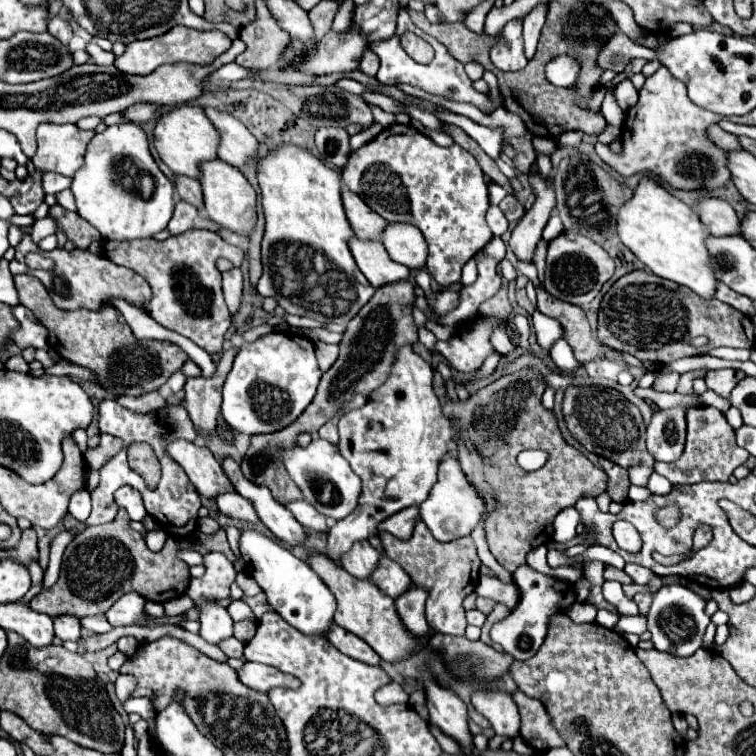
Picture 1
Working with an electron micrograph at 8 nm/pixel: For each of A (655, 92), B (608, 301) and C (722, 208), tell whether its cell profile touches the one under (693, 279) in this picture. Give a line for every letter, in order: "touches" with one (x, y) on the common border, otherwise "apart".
A: touches (654, 178)
B: touches (684, 286)
C: touches (703, 224)

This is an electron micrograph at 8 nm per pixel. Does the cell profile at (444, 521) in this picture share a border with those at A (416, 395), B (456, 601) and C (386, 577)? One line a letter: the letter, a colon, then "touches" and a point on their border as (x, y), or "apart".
A: touches (435, 482)
B: touches (441, 540)
C: apart

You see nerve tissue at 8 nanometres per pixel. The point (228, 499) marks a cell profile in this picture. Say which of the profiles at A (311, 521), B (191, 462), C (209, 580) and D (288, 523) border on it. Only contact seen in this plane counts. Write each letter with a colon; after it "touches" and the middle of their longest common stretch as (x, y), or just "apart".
A: apart
B: touches (223, 492)
C: apart
D: touches (251, 505)

